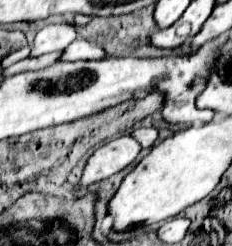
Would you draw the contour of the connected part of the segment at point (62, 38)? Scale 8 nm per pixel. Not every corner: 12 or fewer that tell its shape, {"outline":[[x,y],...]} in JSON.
{"outline":[[73,23],[47,25],[37,33],[31,55],[63,51],[75,39]]}

